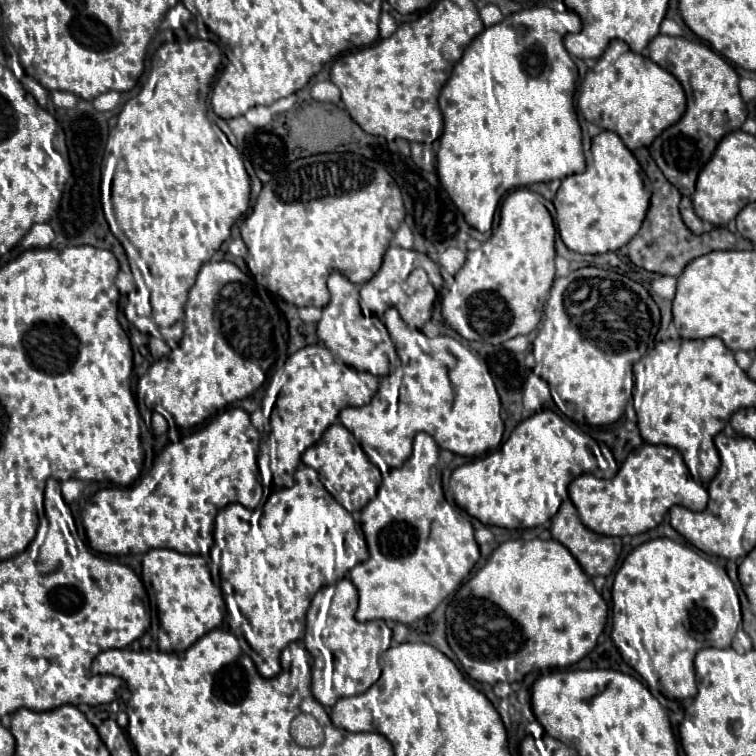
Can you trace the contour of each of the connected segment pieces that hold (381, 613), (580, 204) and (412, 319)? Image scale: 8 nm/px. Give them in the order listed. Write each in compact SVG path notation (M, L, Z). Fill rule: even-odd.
M417 434L411 458L401 468L391 469L383 478L375 500L361 510L361 528L369 546L369 560L349 572L358 592L355 618L359 622L384 620L413 624L429 616L460 587L479 560L479 546L471 522L445 500L435 467L439 452L439 446L429 434ZM419 522L429 522L429 534L425 538L419 534Z
M603 130L599 136L592 139L590 154L586 157L585 172L563 178L553 203L556 209L554 220L557 231L565 246L579 254L603 254L619 250L639 232L645 212L649 208L649 192L643 186L641 166L635 156L627 150L627 146L615 132Z
M391 246L383 256L383 266L379 272L361 286L361 300L377 318L383 318L387 308L397 308L411 330L421 330L423 324L431 320L433 302L437 298L435 280L431 280L431 274L439 274L439 266L427 254Z

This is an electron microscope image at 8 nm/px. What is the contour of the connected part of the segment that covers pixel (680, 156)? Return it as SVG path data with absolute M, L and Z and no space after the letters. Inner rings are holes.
M657 34L657 38L649 44L649 58L669 70L687 94L687 110L683 118L657 136L649 146L649 152L665 178L677 186L683 196L691 196L695 190L695 180L701 168L709 162L719 140L725 134L739 130L747 118L745 102L739 94L739 76L721 54L711 50L707 44L691 42L683 36L675 38Z

